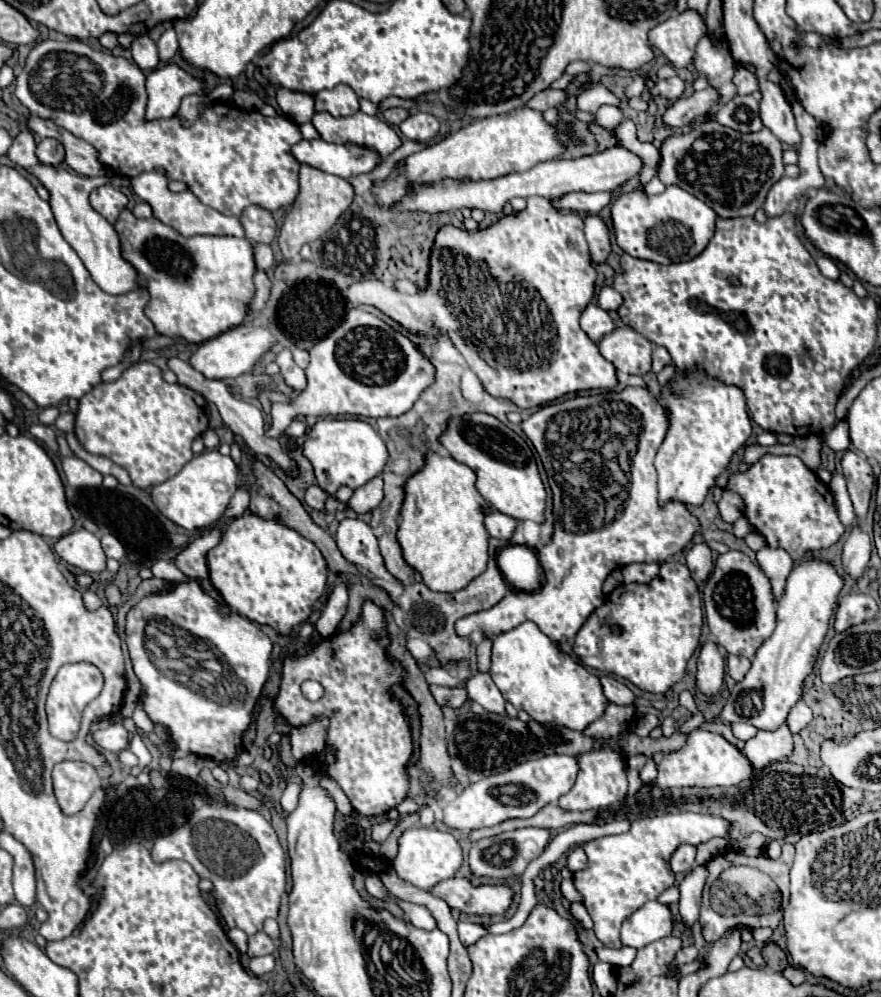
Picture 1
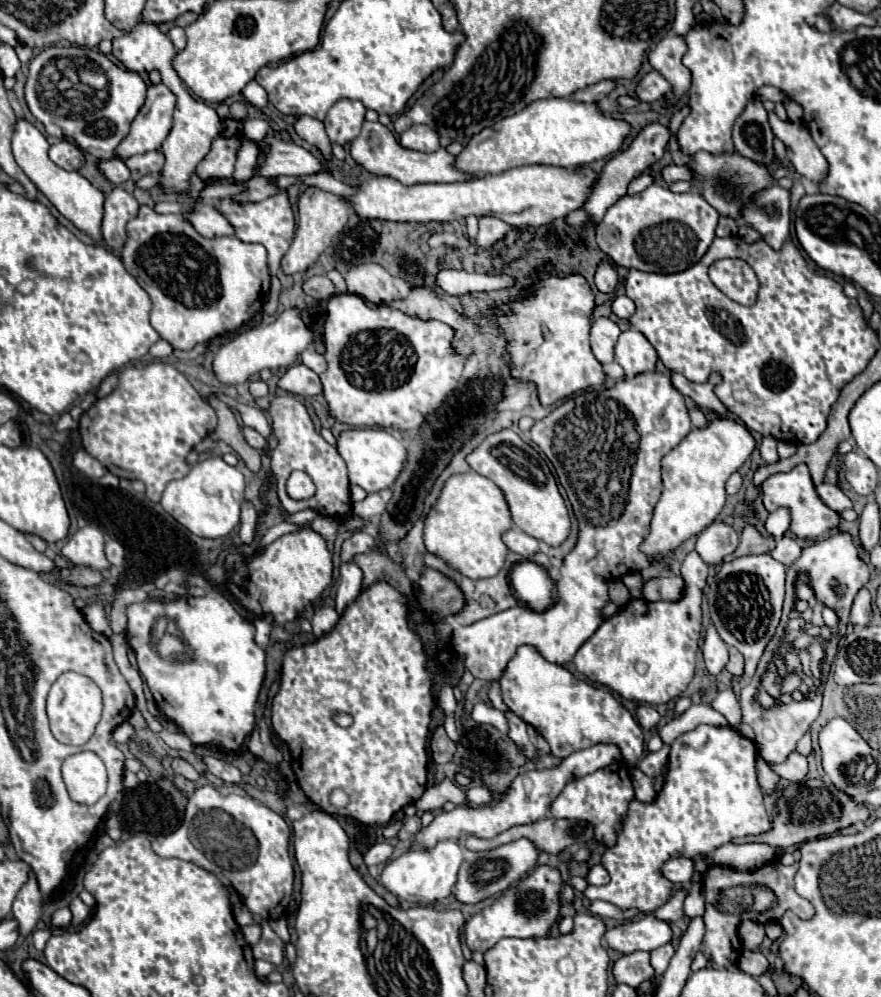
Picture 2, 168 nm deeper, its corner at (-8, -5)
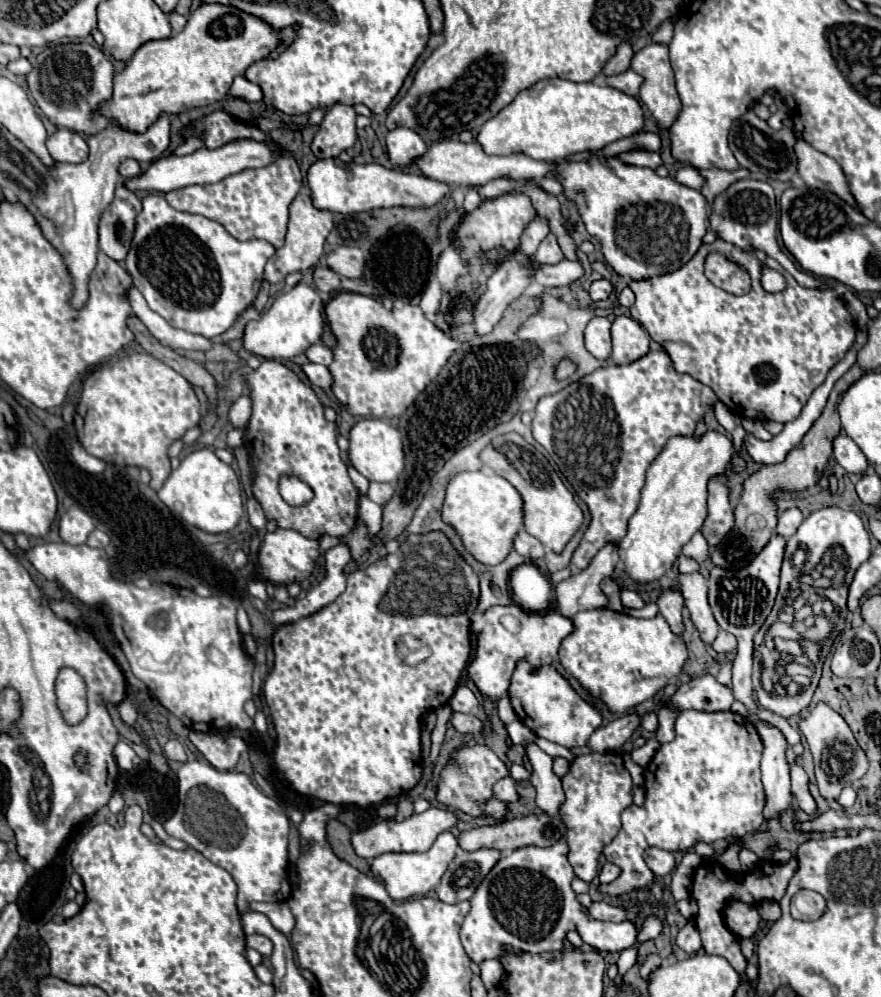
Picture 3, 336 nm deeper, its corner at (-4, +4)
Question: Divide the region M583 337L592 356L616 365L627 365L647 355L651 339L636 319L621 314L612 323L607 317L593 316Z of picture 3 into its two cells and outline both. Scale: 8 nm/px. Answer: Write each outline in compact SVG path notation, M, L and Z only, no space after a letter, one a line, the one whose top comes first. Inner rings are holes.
M618 316L611 323L612 354L610 361L627 365L649 352L650 335L633 317Z
M593 316L584 330L585 348L599 360L610 361L612 354L611 322L607 317Z

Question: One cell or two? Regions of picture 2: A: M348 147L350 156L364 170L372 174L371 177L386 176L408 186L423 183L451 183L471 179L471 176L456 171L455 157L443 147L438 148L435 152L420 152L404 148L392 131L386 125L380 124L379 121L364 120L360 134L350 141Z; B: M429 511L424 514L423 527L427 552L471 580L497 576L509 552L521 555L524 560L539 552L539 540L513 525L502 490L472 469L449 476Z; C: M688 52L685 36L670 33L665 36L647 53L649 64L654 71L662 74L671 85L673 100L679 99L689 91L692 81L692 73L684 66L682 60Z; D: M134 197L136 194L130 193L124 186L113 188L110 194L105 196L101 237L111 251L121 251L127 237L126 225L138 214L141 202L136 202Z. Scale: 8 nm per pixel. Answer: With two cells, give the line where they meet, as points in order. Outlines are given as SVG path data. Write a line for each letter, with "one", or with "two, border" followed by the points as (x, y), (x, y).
A: one
B: two, border (513, 526), (502, 535), (502, 541), (510, 551)
C: one
D: one

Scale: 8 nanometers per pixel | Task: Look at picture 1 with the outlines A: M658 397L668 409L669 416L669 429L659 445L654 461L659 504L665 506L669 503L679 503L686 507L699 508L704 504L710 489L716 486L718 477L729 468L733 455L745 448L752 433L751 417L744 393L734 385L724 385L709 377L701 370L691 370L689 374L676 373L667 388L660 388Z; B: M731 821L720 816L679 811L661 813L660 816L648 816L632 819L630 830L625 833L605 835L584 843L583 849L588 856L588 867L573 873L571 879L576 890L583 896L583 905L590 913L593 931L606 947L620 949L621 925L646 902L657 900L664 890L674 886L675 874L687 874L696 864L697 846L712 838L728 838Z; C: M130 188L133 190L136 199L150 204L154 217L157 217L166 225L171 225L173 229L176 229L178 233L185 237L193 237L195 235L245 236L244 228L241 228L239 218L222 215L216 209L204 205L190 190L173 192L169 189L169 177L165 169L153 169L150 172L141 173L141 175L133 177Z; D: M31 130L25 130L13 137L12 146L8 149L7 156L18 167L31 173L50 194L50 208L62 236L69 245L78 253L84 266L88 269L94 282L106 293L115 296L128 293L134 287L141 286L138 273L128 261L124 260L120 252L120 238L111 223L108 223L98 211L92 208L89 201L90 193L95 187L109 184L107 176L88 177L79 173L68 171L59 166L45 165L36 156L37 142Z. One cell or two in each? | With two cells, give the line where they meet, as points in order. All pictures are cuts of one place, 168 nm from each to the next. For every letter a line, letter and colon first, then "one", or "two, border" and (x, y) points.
A: one
B: two, border (696, 846), (692, 843), (682, 843), (669, 856), (668, 864), (675, 873)
C: one
D: one

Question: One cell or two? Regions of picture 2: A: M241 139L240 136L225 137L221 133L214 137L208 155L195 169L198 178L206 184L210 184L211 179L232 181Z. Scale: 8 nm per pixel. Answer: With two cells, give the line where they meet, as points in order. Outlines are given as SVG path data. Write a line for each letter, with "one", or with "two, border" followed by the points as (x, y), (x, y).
A: one

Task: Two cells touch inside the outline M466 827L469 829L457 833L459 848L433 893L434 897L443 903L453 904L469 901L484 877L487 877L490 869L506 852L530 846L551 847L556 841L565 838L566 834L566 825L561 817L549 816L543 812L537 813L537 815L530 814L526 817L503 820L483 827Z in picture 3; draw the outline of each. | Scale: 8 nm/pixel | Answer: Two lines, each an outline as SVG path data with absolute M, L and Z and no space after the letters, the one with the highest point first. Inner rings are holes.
M540 812L526 815L526 817L514 818L496 822L493 825L472 827L466 826L469 829L457 833L457 841L459 848L464 851L477 851L477 849L490 848L500 850L501 853L514 851L515 849L525 847L551 847L561 838L565 838L566 825L559 816L549 816L546 813Z
M457 848L454 859L435 887L434 897L449 904L469 901L502 857L503 853L497 849L483 848L468 852Z

